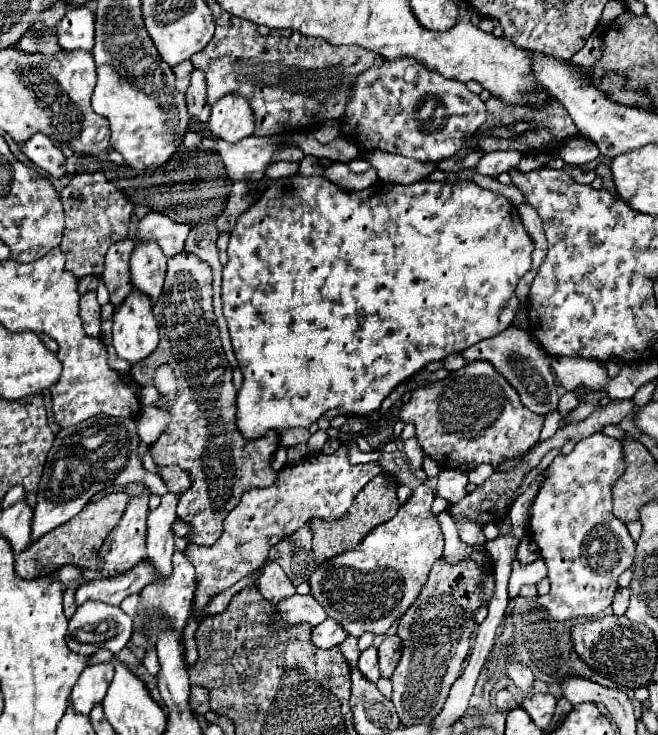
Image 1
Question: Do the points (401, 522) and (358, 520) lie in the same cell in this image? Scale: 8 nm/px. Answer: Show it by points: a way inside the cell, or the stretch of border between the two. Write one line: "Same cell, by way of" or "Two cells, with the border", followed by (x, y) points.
Two cells, with the border (318, 563), (327, 561), (329, 558), (343, 553), (346, 549), (358, 545), (374, 527), (392, 519), (401, 506)

